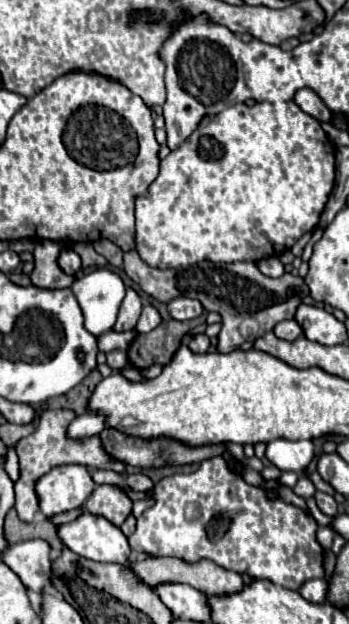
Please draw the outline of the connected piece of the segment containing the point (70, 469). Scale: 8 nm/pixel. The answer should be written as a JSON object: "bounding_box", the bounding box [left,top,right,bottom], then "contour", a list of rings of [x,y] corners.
{"bounding_box":[35,464,95,516],"contour":[[[77,464],[55,466],[49,474],[39,478],[39,486],[35,486],[39,494],[39,508],[45,516],[83,506],[93,488],[95,482],[89,470]]]}

